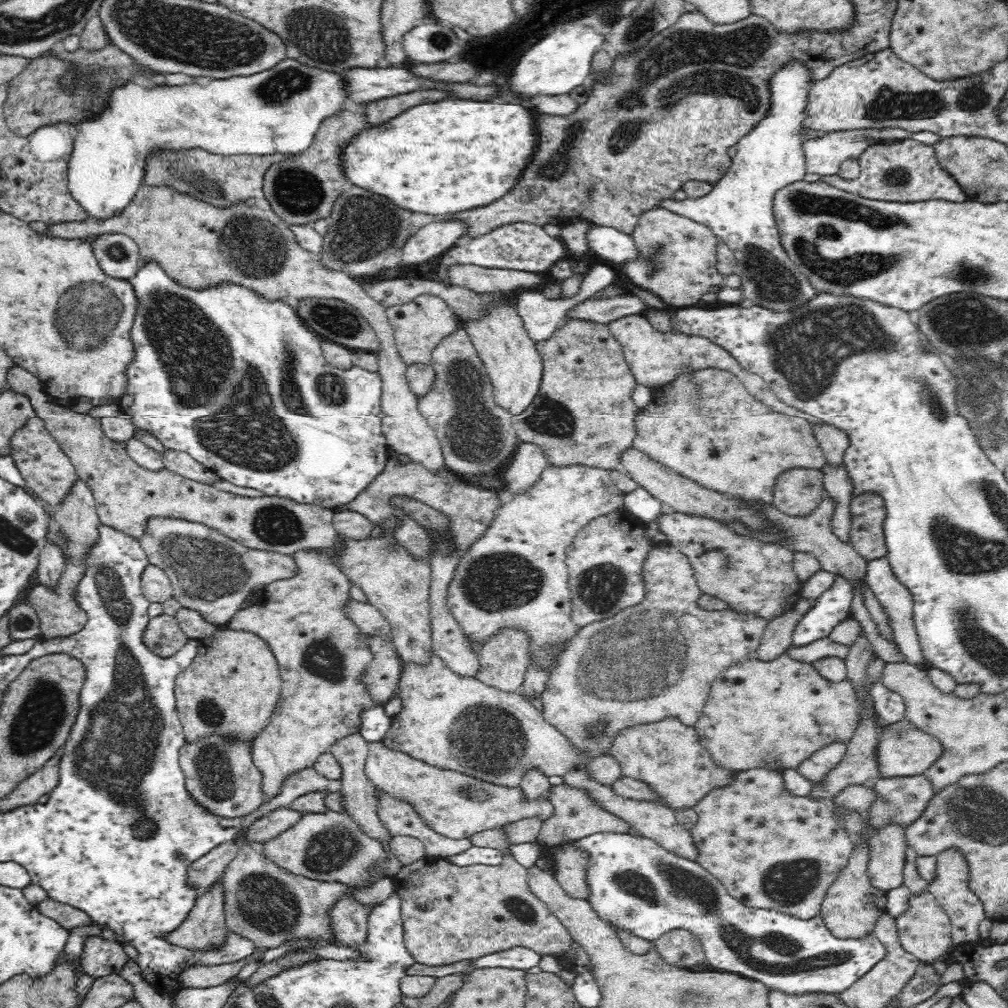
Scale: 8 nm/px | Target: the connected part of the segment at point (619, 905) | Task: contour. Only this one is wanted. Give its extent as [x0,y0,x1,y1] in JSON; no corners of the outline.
[572,832,886,996]

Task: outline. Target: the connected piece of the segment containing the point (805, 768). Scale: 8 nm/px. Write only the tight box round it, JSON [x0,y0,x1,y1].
[797,740,847,785]

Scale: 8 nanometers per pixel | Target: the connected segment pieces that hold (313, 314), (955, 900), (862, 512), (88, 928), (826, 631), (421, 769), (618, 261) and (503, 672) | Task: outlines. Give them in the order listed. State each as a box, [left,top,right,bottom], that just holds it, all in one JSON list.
[[294,298,379,353],[927,848,987,946],[850,494,887,560],[64,925,129,966],[792,575,854,646],[365,741,553,841],[586,223,640,268],[476,628,530,692]]

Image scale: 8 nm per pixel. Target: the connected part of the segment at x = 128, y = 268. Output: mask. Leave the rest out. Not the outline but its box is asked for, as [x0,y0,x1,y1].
[91,232,141,280]

